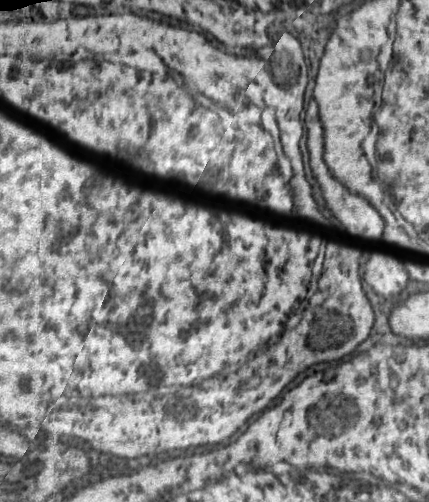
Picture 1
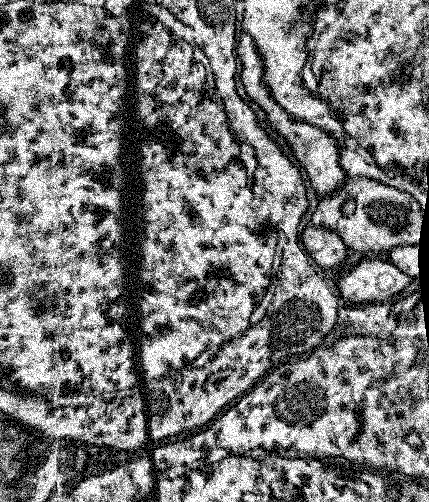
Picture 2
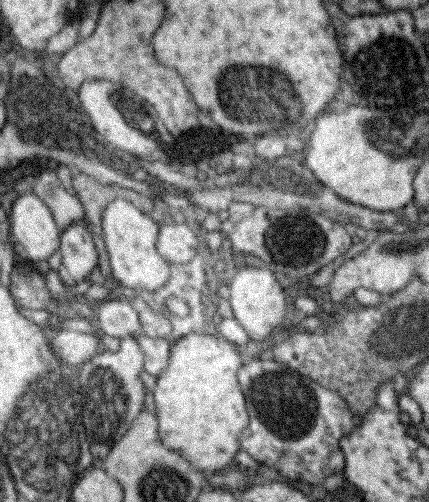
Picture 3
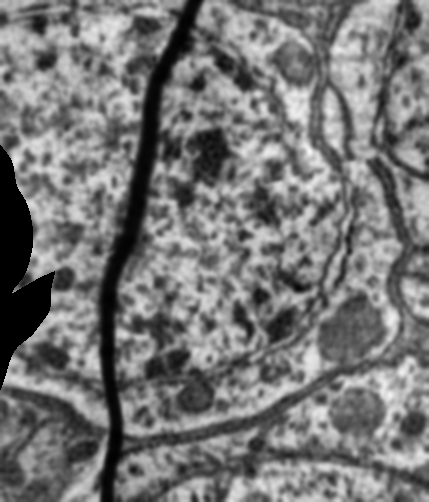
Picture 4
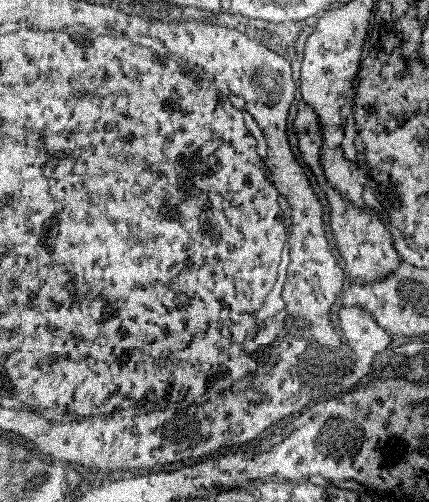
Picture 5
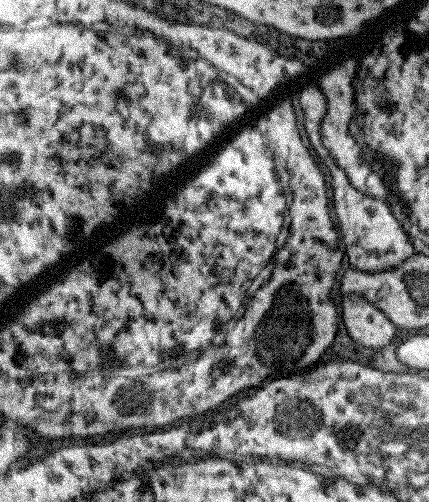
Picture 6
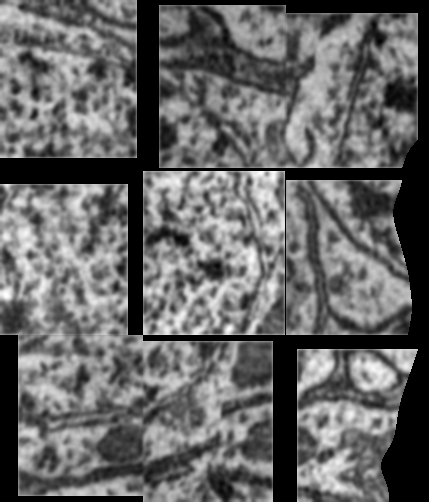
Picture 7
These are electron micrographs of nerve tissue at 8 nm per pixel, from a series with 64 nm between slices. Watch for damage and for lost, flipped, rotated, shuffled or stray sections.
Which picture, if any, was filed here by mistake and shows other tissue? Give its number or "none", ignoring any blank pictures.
3

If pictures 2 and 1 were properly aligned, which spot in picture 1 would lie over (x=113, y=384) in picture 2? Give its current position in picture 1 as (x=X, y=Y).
(x=111, y=386)

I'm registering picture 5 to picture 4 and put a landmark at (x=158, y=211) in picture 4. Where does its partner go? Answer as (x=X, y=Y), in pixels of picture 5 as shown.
(x=144, y=232)

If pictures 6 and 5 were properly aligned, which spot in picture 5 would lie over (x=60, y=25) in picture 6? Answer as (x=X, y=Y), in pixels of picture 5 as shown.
(x=30, y=29)

